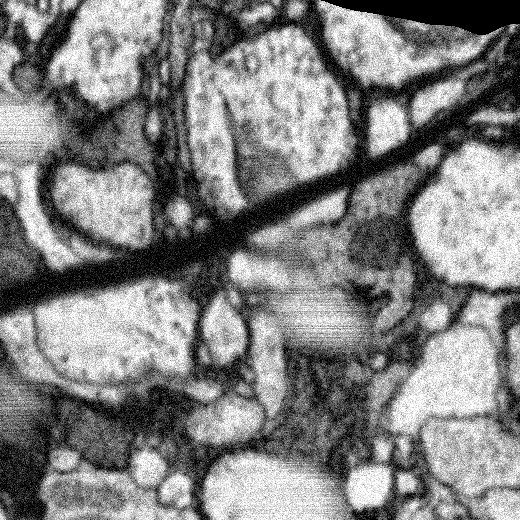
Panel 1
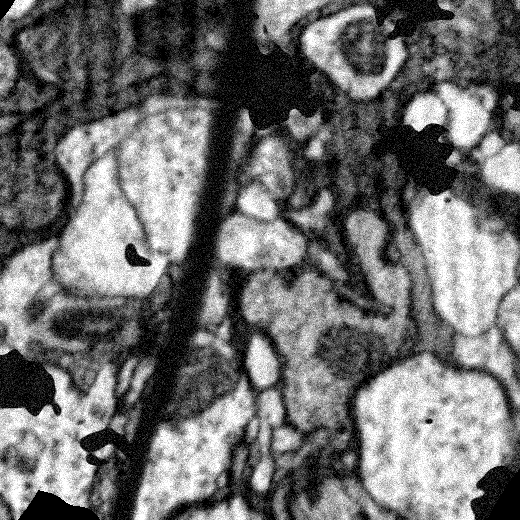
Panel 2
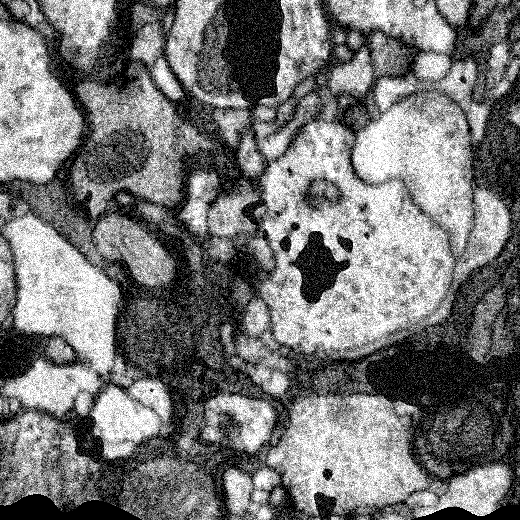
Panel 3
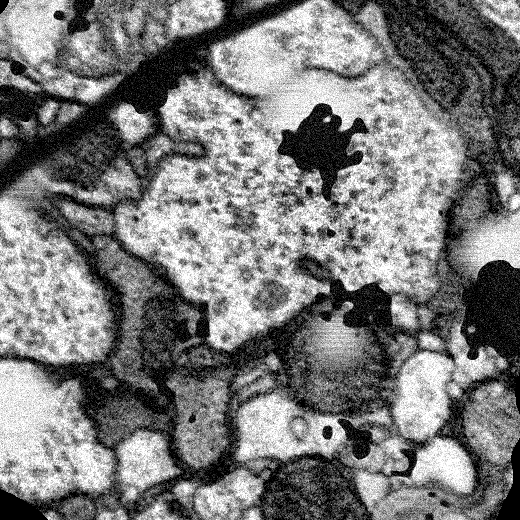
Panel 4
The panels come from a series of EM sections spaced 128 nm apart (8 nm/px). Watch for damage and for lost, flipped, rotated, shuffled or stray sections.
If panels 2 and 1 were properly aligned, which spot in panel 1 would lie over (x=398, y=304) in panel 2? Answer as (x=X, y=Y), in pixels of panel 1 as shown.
(x=403, y=319)

